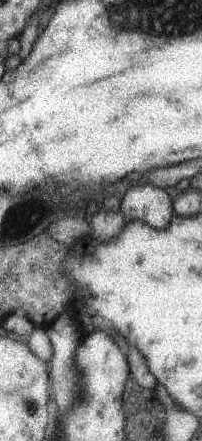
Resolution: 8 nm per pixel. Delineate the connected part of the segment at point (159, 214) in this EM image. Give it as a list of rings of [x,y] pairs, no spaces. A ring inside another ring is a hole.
[[[154,183],[133,186],[122,198],[120,208],[125,222],[144,221],[159,231],[169,227],[175,218],[175,204],[168,190]]]

